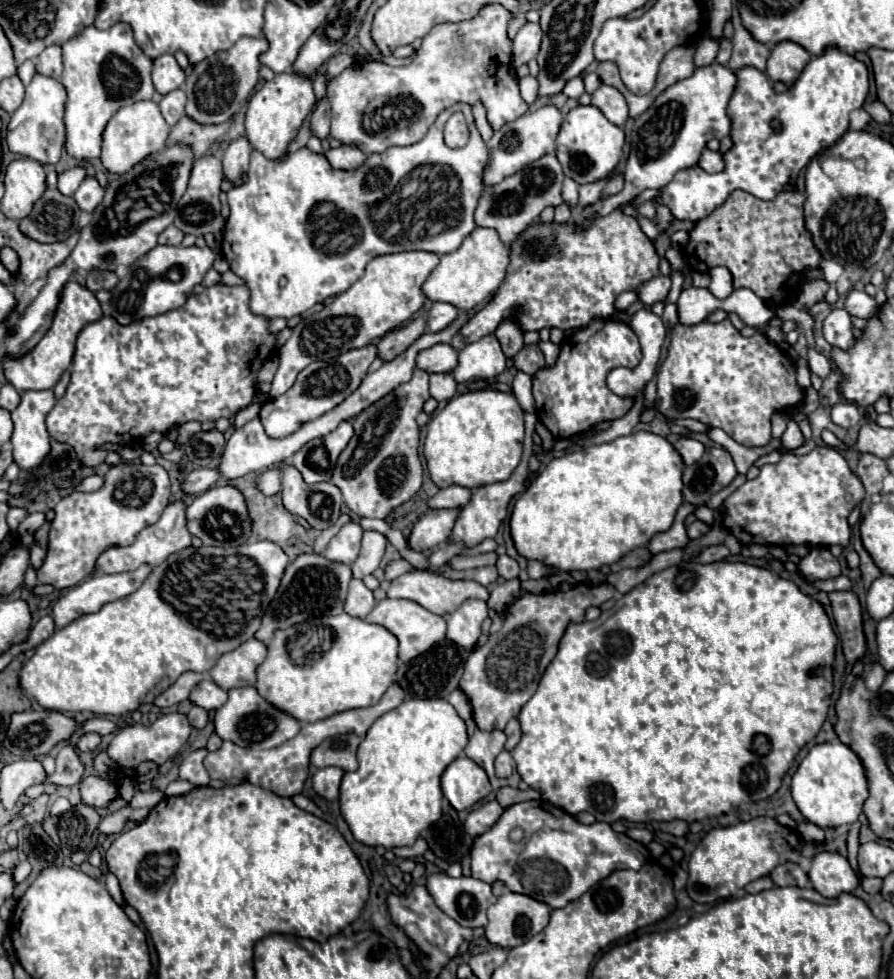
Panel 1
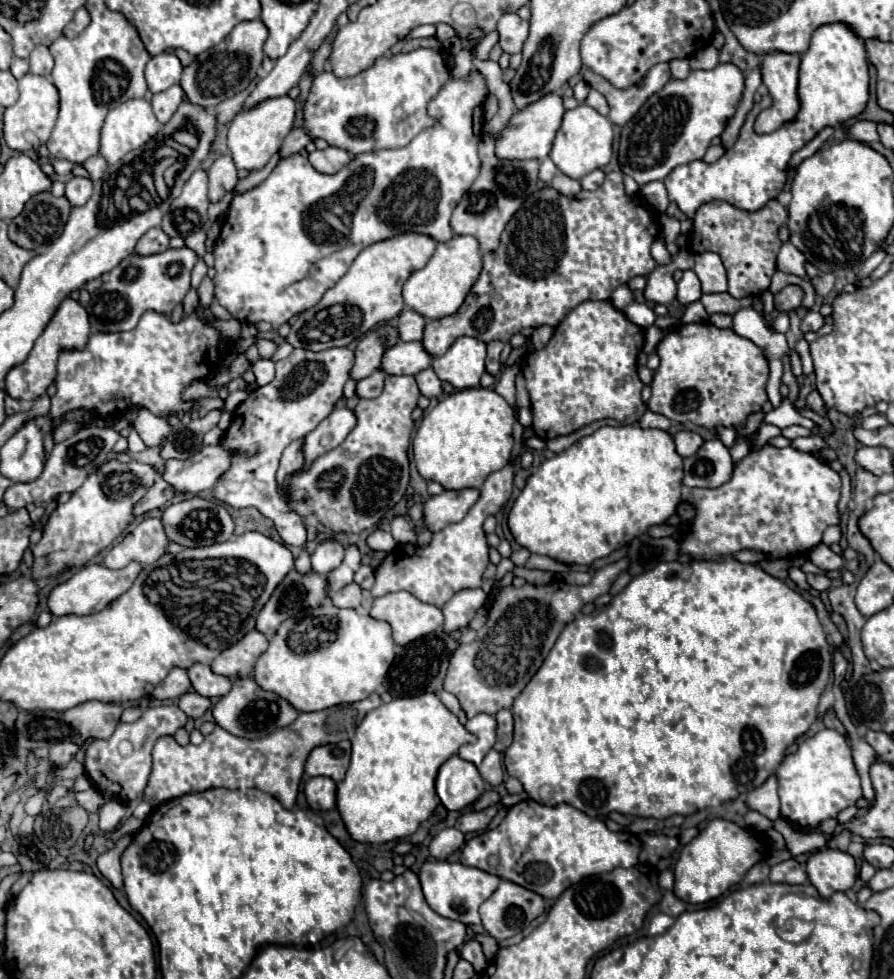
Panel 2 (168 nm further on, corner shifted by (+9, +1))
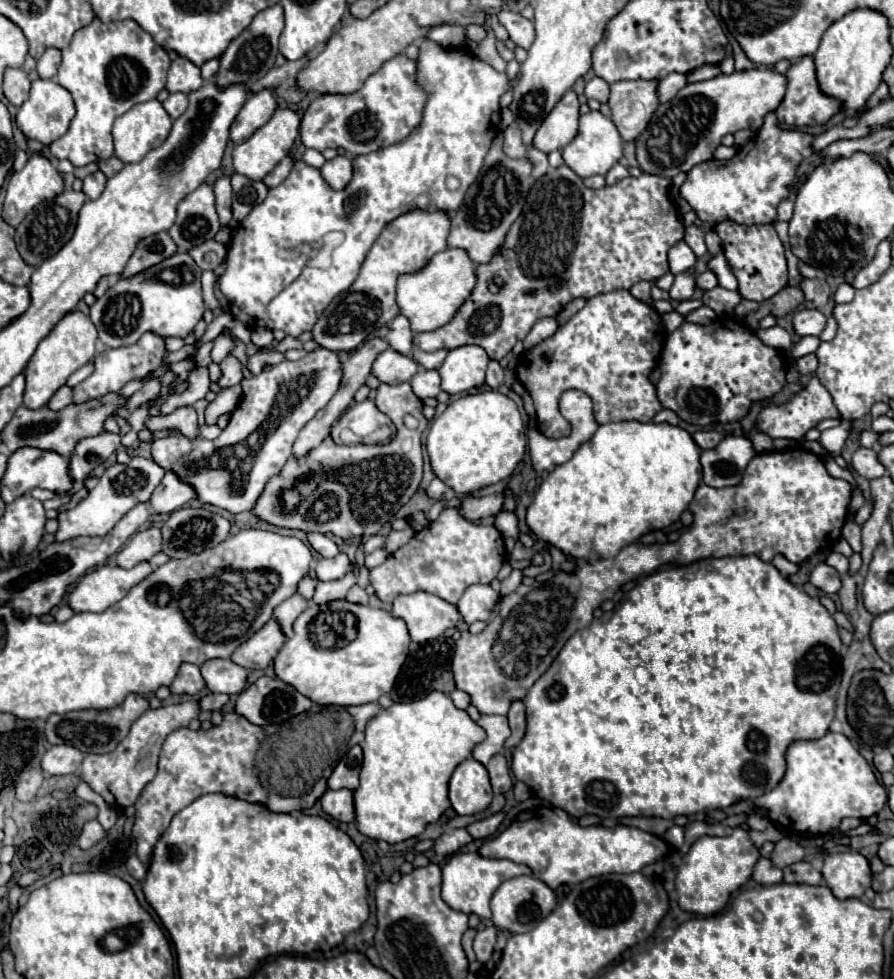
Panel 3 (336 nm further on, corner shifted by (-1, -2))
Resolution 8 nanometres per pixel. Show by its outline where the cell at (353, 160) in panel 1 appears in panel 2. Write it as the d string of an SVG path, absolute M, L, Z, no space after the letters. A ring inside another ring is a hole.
M329 146L325 150L313 150L309 154L309 162L313 164L315 170L319 170L323 174L335 174L351 162L351 154L343 148Z

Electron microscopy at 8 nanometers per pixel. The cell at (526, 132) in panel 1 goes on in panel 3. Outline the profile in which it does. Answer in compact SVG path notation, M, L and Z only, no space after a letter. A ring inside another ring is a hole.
M567 91L555 109L541 123L533 145L543 153L563 149L577 135L579 121L579 99L575 91Z

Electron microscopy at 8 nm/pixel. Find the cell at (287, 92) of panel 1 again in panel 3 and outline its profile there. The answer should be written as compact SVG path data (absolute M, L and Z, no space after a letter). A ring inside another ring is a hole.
M287 107L285 109L277 109L273 113L273 117L249 137L249 141L245 141L243 145L237 145L233 149L235 173L245 175L251 181L261 181L293 147L293 143L295 143L295 139L299 135L299 123L301 123L301 119L299 119L299 115L295 111L291 111Z

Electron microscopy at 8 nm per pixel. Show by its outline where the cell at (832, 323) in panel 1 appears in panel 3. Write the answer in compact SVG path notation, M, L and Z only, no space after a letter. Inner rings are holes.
M801 309L793 317L793 329L799 337L819 335L825 329L825 315L819 309Z

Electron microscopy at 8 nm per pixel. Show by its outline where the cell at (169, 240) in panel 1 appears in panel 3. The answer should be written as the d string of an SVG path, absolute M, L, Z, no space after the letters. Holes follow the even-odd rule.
M167 231L149 235L147 239L141 239L137 243L137 249L133 251L131 259L127 261L127 267L121 271L119 277L127 279L131 275L137 275L139 271L145 271L147 267L153 267L155 263L161 263L163 259L177 253L177 247Z

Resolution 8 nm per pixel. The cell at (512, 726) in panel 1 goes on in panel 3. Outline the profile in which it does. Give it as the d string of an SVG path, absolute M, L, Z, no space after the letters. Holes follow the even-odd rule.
M515 701L511 705L507 719L509 719L509 727L511 727L511 737L507 739L505 747L515 747L525 735L525 705L523 705L523 701Z

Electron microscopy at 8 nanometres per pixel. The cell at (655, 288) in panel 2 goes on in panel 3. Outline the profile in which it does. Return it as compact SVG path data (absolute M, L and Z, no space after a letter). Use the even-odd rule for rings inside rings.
M689 269L687 273L679 273L675 275L675 283L671 287L671 299L675 301L683 301L683 299L691 299L695 291L695 271Z

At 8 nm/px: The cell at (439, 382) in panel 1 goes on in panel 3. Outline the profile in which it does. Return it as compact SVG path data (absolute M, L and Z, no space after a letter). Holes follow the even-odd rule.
M419 369L413 377L411 377L411 389L419 399L427 399L427 397L437 397L437 393L441 391L439 387L439 373L437 371L425 371Z

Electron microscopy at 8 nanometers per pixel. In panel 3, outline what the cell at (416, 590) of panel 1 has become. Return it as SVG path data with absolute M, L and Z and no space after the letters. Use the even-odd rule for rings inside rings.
M445 507L441 511L441 515L435 521L431 521L427 527L417 531L407 545L399 547L393 555L389 555L383 565L371 569L369 581L375 587L377 597L385 603L393 601L401 593L427 591L427 593L433 593L455 605L461 599L465 587L469 587L473 583L491 583L497 577L497 573L505 561L503 553L505 553L505 543L503 543L501 533L494 525L473 525L473 523L457 517L455 507Z

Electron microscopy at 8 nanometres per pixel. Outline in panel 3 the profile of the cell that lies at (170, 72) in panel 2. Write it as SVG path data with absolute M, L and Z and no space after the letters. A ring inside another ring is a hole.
M177 57L171 63L169 73L167 73L167 85L165 85L169 93L175 93L175 91L191 93L191 91L199 89L201 85L203 85L203 79L201 79L199 67L195 67L189 59Z

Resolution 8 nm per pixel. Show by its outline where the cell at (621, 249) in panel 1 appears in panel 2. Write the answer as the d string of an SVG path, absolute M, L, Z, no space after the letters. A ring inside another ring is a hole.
M609 172L605 176L605 182L595 190L595 192L579 192L575 198L567 198L567 196L561 196L557 194L553 188L545 188L545 190L539 190L535 192L533 196L529 196L525 200L525 204L517 210L517 214L513 216L513 220L505 226L505 232L501 236L501 244L497 250L493 252L487 252L483 254L483 272L479 276L479 280L473 284L471 292L467 294L463 306L451 314L451 316L445 316L445 318L437 318L437 320L429 320L427 326L425 326L425 336L423 336L423 346L425 350L431 354L431 356L443 356L451 344L461 338L461 336L473 336L477 340L483 340L483 342L491 342L491 340L501 340L501 342L509 342L511 336L519 334L521 330L527 330L527 328L537 328L537 326L543 326L543 324L549 324L549 326L557 326L571 308L575 308L577 304L583 304L585 300L609 300L611 292L623 284L627 284L629 278L633 276L647 276L655 266L657 262L651 258L651 244L653 240L657 238L659 234L659 224L657 224L657 216L653 214L653 210L649 210L645 204L637 204L633 202L627 194L625 194L625 188L623 188L623 178L621 178L621 172Z

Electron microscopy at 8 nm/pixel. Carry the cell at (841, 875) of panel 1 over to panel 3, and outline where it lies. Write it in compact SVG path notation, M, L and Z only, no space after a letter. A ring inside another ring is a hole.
M829 853L821 873L837 899L861 897L873 879L869 861L861 853Z

